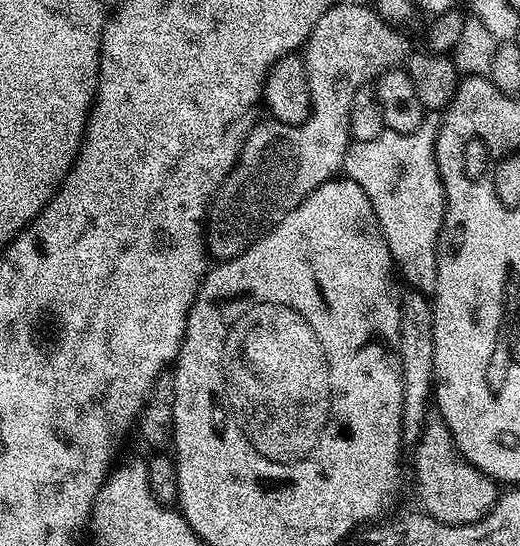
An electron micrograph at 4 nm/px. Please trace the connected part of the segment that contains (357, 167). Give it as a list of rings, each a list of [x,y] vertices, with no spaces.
[[[435,111],[428,112],[424,116],[421,127],[412,133],[394,133],[393,130],[384,128],[383,133],[377,135],[377,139],[352,140],[347,147],[342,167],[342,172],[349,180],[357,183],[357,187],[361,187],[365,195],[369,195],[369,203],[373,203],[377,223],[385,235],[385,243],[391,252],[391,259],[398,276],[402,280],[404,277],[411,284],[412,290],[424,295],[432,294],[436,287],[436,251],[439,231],[446,213],[446,186],[435,153],[437,137],[440,138],[441,130],[442,116]]]

